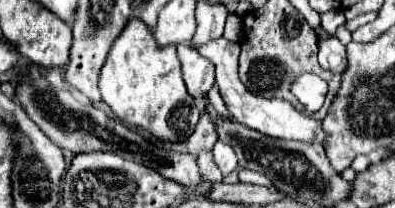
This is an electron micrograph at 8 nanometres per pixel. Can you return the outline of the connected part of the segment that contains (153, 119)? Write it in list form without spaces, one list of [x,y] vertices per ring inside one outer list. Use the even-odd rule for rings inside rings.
[[[129,19],[125,29],[113,41],[99,73],[99,89],[103,101],[123,123],[139,125],[165,141],[191,135],[199,121],[197,101],[183,83],[177,47],[161,47],[153,31],[141,19]]]

